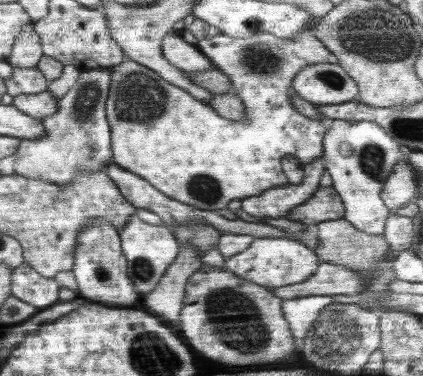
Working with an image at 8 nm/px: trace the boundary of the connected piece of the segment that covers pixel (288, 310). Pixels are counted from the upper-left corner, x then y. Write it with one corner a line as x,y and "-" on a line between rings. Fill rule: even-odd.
304,296
294,300
284,299
283,315
289,324
293,343
299,352
303,348
304,337
314,324
316,317
324,308
333,303
334,300
330,296

